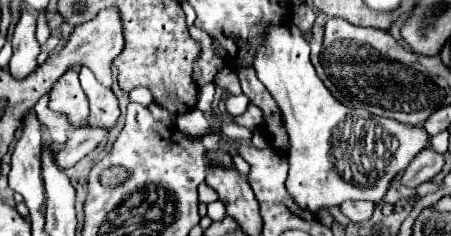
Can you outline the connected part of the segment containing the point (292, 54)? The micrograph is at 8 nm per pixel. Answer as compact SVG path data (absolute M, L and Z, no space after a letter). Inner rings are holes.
M293 23L267 29L267 41L257 51L253 69L257 73L257 79L267 87L277 107L281 109L283 125L289 135L287 191L291 191L291 197L303 209L317 211L319 207L339 207L339 203L345 201L371 201L375 205L381 203L389 191L391 181L409 167L409 163L419 155L419 151L429 145L429 135L423 127L411 127L395 119L377 117L365 109L351 109L333 97L333 93L325 87L317 73L299 73L315 69L311 65L309 43L303 39L301 31ZM337 173L351 177L317 177Z

